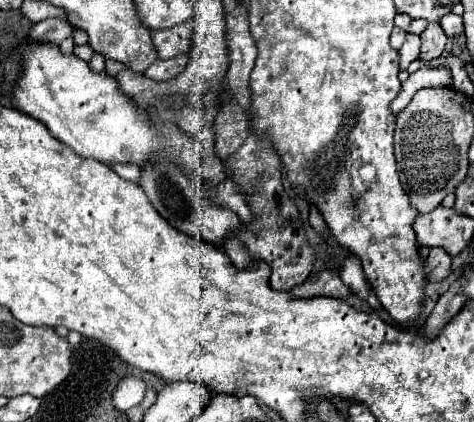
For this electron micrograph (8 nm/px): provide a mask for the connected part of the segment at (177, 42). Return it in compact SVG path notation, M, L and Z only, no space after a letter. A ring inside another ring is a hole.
M190 18L184 24L178 24L174 28L168 30L156 30L152 34L152 42L156 46L158 58L166 60L166 58L174 58L178 54L190 52L190 42L192 42L192 34L196 28L196 20Z

